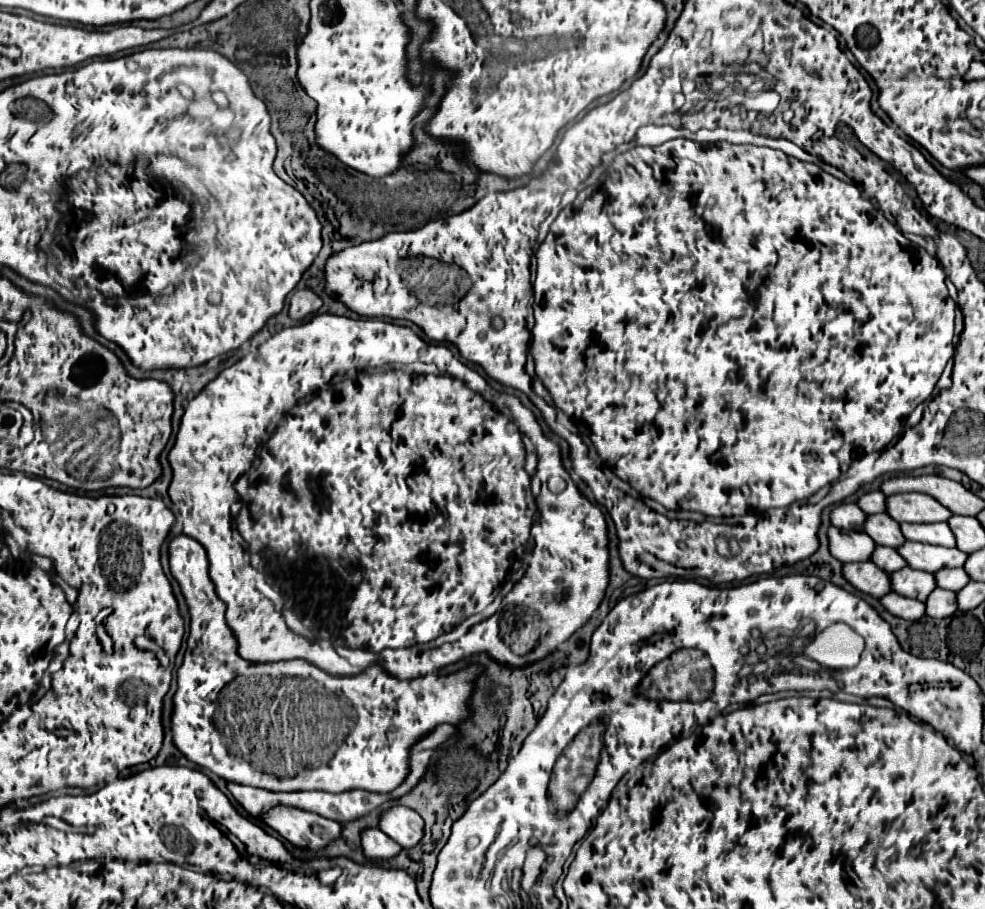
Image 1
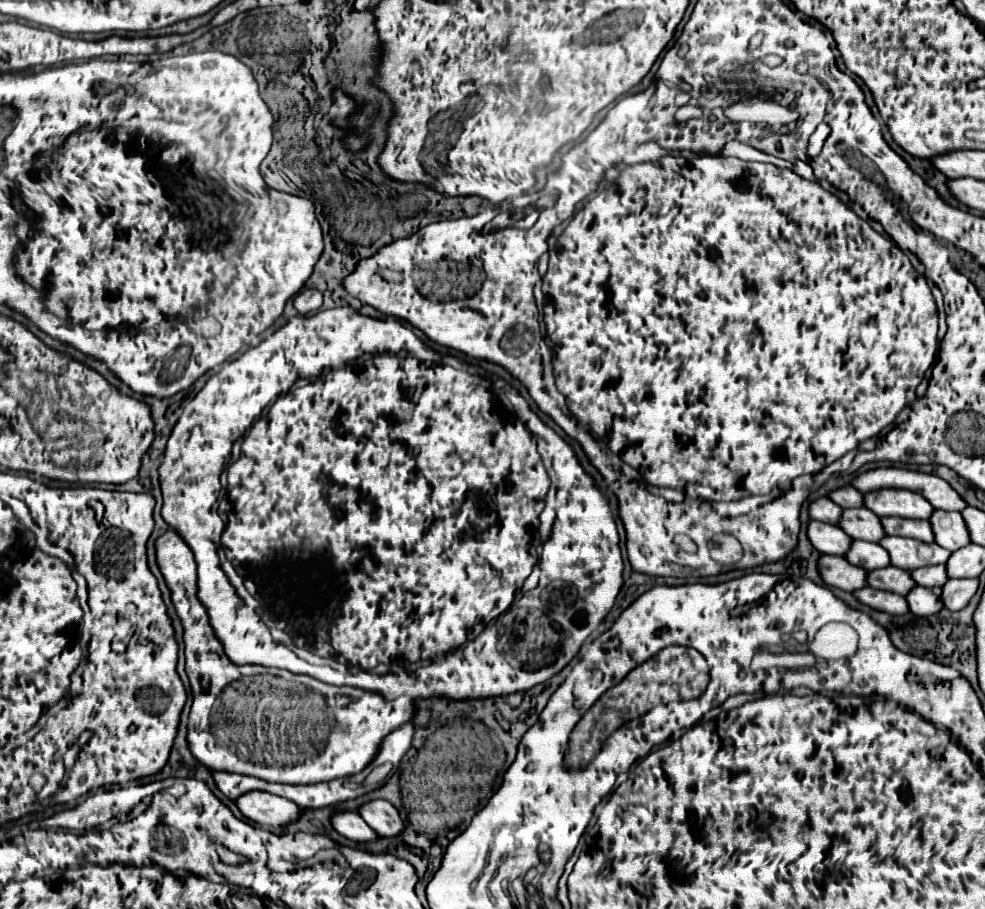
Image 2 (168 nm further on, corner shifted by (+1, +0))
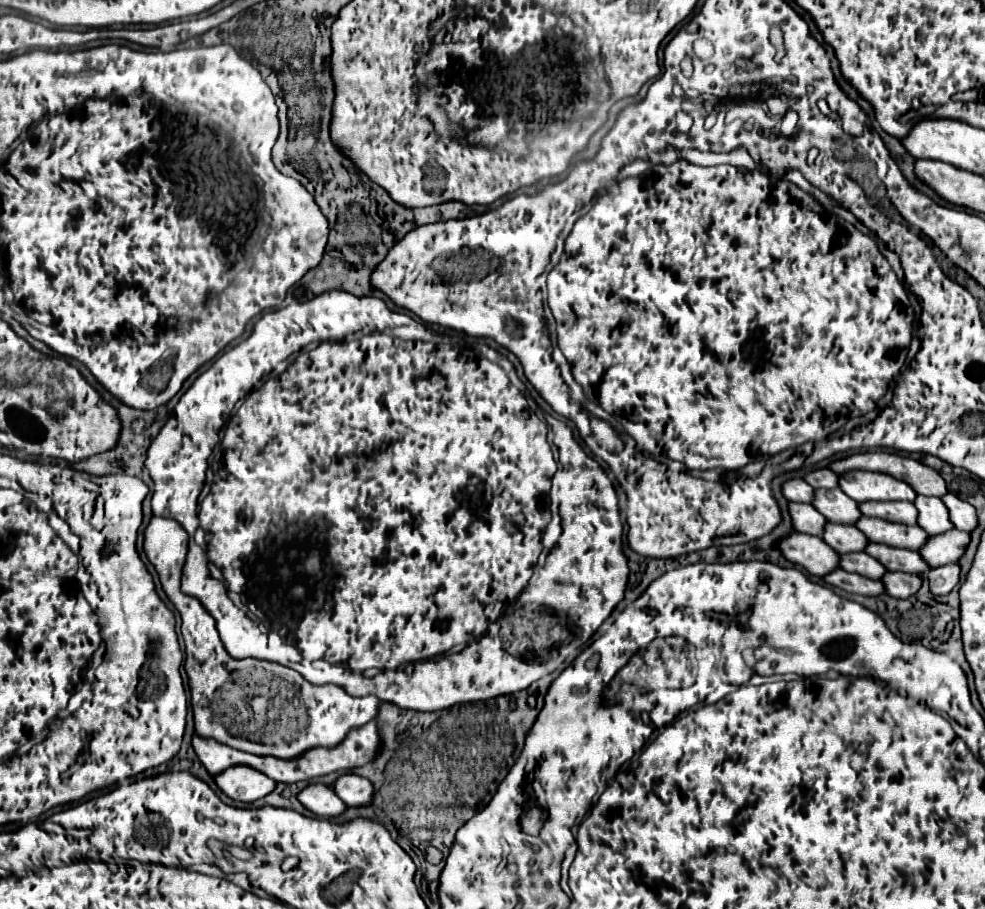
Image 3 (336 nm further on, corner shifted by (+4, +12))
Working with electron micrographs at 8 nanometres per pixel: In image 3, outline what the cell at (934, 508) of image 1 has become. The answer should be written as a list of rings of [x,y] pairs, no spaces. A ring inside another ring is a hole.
[[[849,470],[839,476],[839,488],[855,502],[865,500],[915,500],[915,492],[905,484],[881,472]]]

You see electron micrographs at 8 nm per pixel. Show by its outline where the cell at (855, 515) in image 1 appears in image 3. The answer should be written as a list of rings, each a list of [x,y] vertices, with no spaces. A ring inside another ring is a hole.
[[[801,478],[787,480],[781,486],[781,490],[783,490],[783,496],[793,502],[811,502],[811,498],[813,498],[813,488],[807,482],[803,482]]]

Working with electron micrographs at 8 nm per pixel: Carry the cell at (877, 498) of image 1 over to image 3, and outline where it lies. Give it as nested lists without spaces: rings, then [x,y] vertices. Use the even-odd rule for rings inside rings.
[[[817,468],[817,470],[811,470],[803,476],[805,482],[815,484],[813,488],[835,488],[837,486],[837,476],[829,470],[829,468]]]

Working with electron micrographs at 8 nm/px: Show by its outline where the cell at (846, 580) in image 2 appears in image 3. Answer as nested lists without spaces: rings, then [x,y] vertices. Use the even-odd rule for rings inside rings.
[[[791,532],[779,540],[777,548],[789,562],[803,566],[813,576],[825,576],[839,566],[839,554],[819,536]]]

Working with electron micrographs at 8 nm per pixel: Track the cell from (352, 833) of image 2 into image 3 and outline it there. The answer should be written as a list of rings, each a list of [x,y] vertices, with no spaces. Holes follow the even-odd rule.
[[[321,782],[305,786],[297,794],[297,800],[317,816],[329,818],[329,816],[339,816],[345,812],[345,804],[335,796],[335,792],[329,786]]]

